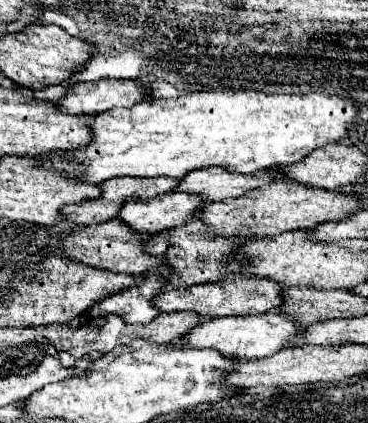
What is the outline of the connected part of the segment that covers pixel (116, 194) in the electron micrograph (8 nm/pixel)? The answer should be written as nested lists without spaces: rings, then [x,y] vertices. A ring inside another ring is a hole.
[[[116,177],[116,179],[108,179],[108,181],[102,183],[102,195],[98,199],[86,201],[82,205],[66,205],[62,209],[62,215],[68,221],[74,221],[78,225],[104,223],[104,221],[118,217],[120,207],[124,207],[124,203],[128,199],[154,199],[162,193],[170,193],[170,191],[176,189],[176,181],[180,183],[180,179],[168,179],[168,177]]]

